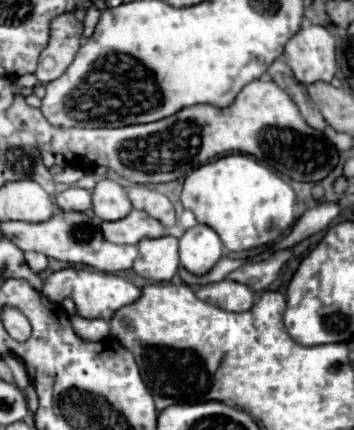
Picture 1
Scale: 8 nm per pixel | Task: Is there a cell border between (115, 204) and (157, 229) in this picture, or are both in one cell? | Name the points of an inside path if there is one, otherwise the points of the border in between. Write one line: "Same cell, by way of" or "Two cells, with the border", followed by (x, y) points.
Two cells, with the border (100, 222), (117, 222), (118, 220), (122, 220), (122, 218), (128, 216), (128, 214), (132, 212), (133, 209)

